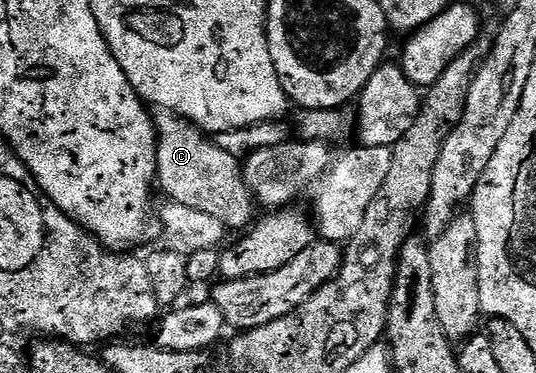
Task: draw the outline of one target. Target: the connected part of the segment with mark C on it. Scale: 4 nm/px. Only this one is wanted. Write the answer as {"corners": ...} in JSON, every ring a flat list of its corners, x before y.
{"corners":[[159,109,154,119,158,137,156,176,159,191,161,188,173,204,202,210,202,214,214,214,214,218,223,222,225,229,247,229,257,215,258,204,244,180,241,161,220,149,211,135,170,110]]}

